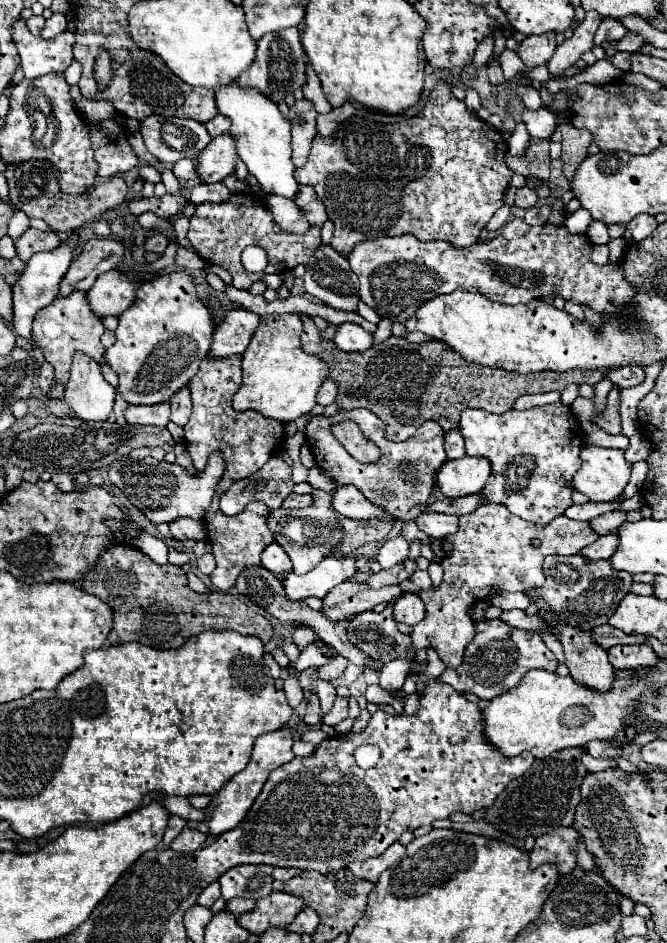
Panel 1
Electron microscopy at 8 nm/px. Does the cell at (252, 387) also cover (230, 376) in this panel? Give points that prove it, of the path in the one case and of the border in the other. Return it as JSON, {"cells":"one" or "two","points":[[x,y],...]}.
{"cells":"two","points":[[242,355],[242,384],[233,396],[231,404],[233,410],[237,412],[252,410],[265,416],[265,418],[277,420],[277,422],[284,425]]}

